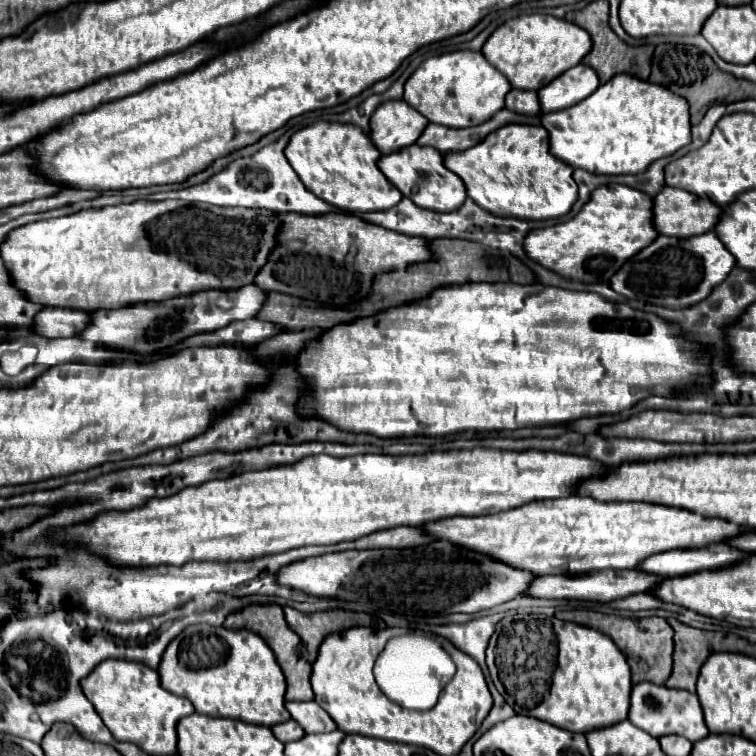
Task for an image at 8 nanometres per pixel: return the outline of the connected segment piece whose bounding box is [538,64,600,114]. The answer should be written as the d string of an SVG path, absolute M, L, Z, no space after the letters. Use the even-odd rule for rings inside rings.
M576 64L538 92L540 108L544 114L570 108L588 98L598 86L596 72L586 64Z

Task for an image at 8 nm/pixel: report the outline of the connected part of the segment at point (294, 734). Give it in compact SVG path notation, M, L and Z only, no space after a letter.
M286 720L286 722L280 722L280 724L272 726L272 732L276 734L276 738L278 738L282 744L300 740L300 738L304 736L304 730L302 730L300 724L296 724L294 720Z

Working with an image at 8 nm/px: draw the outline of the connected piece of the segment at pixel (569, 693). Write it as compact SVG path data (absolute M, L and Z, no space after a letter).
M508 612L498 624L490 638L486 664L490 668L490 678L498 684L506 702L524 716L546 720L570 732L590 732L596 728L612 726L626 720L630 706L630 668L626 666L626 656L612 642L610 636L576 624L564 622L554 616L544 614L518 614Z

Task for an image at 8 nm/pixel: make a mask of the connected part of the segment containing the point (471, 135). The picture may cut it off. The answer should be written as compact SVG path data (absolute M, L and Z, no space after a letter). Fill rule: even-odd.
M502 108L484 124L470 126L470 128L448 128L448 126L440 126L440 124L428 124L416 142L420 146L432 146L442 154L456 152L456 150L468 150L468 148L476 146L492 130L496 130L508 122L540 124L540 116L524 116L524 114L516 114L512 110Z

